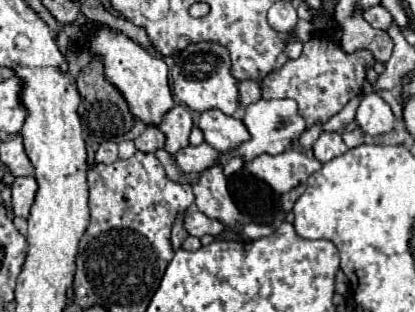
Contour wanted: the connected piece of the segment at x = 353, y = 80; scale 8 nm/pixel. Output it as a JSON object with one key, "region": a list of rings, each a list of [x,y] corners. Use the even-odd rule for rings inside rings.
{"region":[[[315,35],[309,43],[303,45],[303,53],[295,61],[287,61],[281,69],[269,73],[263,79],[263,99],[289,97],[299,103],[299,113],[305,117],[307,125],[325,123],[337,115],[355,95],[361,93],[365,85],[367,65],[375,63],[369,51],[355,51],[351,55],[343,53],[341,45],[335,43],[329,35]]]}

